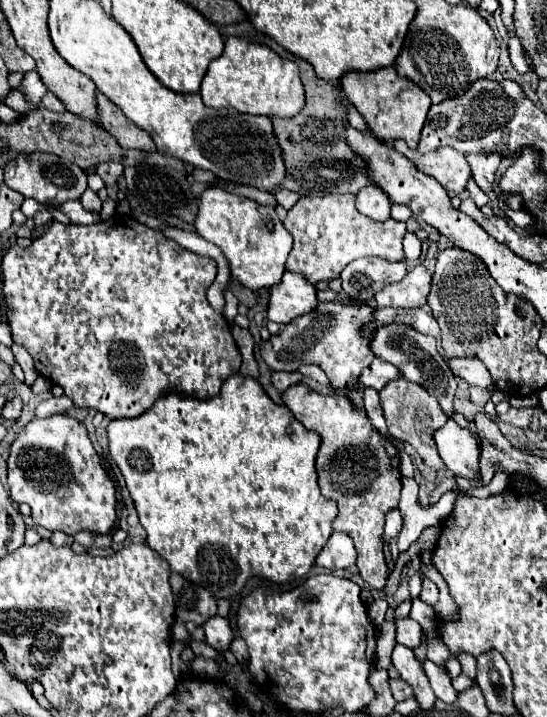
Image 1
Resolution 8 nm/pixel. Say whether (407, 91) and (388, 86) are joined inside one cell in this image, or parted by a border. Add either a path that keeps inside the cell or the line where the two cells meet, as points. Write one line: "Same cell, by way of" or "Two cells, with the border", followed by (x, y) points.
Same cell, by way of (398, 84)

